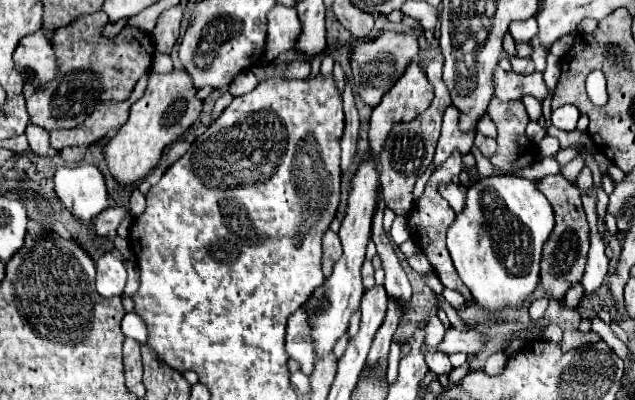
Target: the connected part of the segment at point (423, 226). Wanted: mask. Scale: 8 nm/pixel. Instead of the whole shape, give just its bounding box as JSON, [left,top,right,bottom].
[408,152,472,300]

